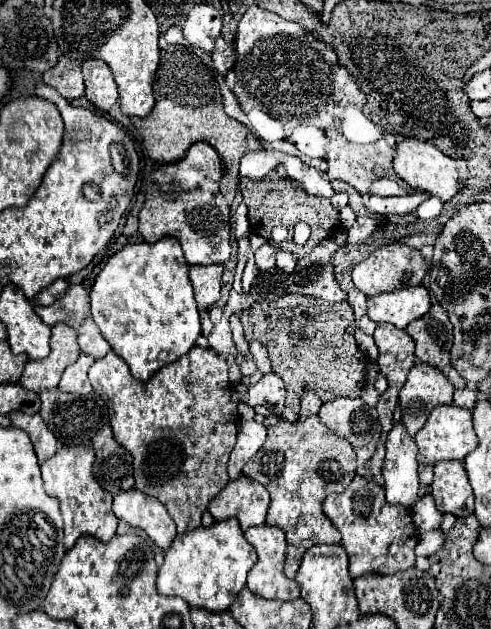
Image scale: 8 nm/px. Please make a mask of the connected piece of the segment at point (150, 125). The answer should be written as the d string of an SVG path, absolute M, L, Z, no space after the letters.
M172 26L160 36L160 66L154 82L156 104L152 112L146 118L132 118L132 124L144 138L144 148L154 162L178 162L192 144L208 142L224 160L226 170L239 177L240 158L244 152L262 150L262 144L252 136L252 132L224 112L210 54L190 46L182 36L180 26Z

